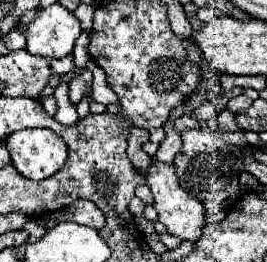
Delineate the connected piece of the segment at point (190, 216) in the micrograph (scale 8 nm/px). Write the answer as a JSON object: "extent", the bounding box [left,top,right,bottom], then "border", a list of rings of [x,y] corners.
{"extent":[146,158,206,242],"border":[[[152,158],[146,176],[148,176],[148,186],[154,194],[154,208],[160,216],[160,222],[168,228],[168,234],[174,234],[182,240],[198,242],[198,238],[202,236],[206,212],[204,212],[204,206],[200,200],[196,200],[194,196],[190,196],[182,190],[176,170],[174,170],[174,164],[164,164],[164,162],[158,162],[156,158]]]}

